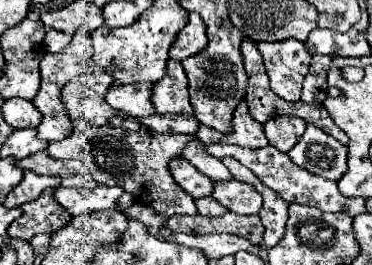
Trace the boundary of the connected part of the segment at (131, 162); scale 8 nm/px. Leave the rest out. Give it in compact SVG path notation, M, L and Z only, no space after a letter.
M74 121L74 131L62 141L54 141L48 145L48 155L52 159L92 159L96 153L96 175L92 175L100 185L124 187L134 199L144 205L154 205L154 201L166 201L168 207L154 207L162 217L172 215L196 215L194 199L188 197L180 187L172 181L168 171L168 159L180 155L180 151L190 141L188 135L162 135L152 131L150 127L140 125L138 131L124 131L120 127L98 127L88 121Z

